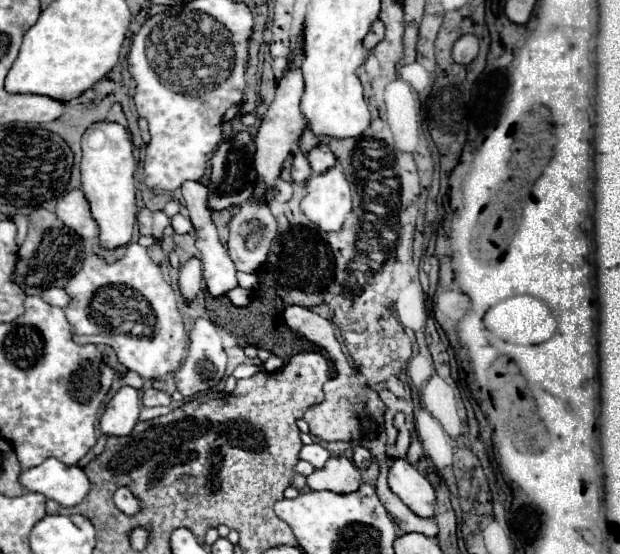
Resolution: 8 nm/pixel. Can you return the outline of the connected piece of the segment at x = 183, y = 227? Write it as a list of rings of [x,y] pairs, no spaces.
[[[176,214],[172,218],[172,226],[174,226],[176,234],[188,234],[188,232],[192,232],[192,222],[186,216],[182,216],[182,214]]]

